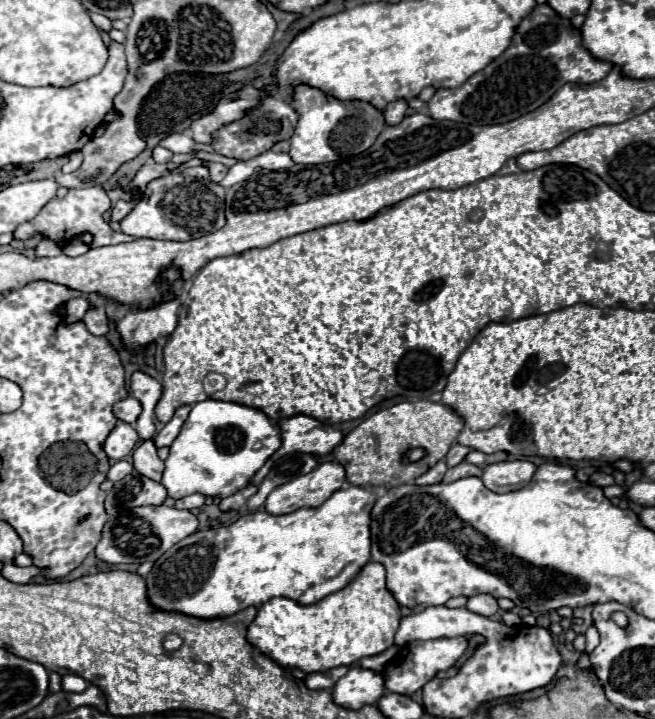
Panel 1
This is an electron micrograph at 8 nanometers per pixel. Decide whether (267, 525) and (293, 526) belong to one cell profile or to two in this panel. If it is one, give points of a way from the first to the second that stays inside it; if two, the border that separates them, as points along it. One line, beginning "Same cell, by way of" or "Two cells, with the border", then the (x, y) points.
Same cell, by way of (294, 534)

